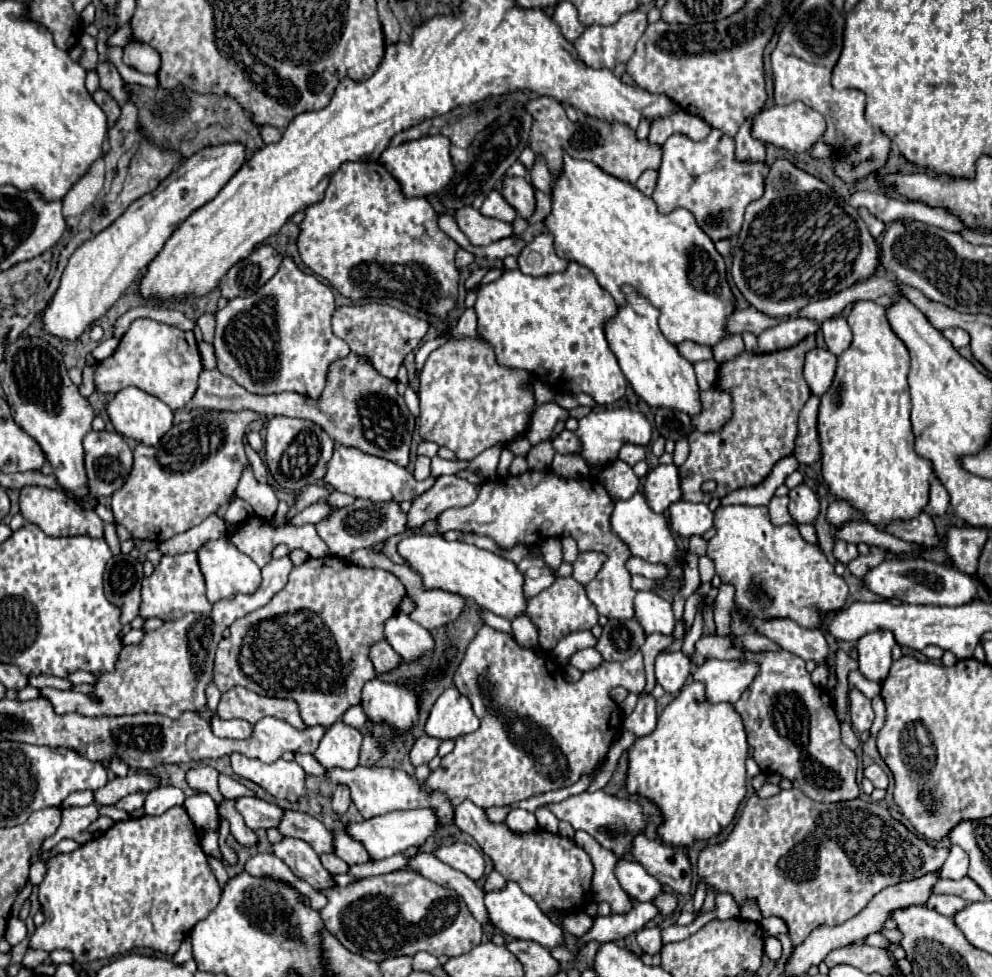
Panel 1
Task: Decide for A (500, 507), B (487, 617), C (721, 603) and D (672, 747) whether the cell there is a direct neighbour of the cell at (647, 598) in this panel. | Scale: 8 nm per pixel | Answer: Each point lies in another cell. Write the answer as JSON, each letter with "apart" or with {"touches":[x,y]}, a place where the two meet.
{"A":{"touches":[632,604]},"B":"apart","C":"apart","D":"apart"}

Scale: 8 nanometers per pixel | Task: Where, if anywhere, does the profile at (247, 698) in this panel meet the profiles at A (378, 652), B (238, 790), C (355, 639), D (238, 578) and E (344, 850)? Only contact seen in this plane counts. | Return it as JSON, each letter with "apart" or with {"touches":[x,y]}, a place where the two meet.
{"A":"apart","B":"apart","C":{"touches":[269,697]},"D":"apart","E":"apart"}

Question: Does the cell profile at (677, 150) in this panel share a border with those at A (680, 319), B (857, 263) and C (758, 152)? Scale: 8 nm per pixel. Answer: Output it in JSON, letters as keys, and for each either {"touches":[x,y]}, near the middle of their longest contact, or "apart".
{"A":{"touches":[689,211]},"B":{"touches":[750,203]},"C":{"touches":[740,159]}}

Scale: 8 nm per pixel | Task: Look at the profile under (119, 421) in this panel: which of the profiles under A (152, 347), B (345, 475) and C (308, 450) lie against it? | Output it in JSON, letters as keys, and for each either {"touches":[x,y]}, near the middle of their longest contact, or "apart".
{"A":{"touches":[147,393]},"B":"apart","C":"apart"}

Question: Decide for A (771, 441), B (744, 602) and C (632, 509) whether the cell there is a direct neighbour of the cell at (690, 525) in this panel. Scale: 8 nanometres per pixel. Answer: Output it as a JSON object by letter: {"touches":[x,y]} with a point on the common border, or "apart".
{"A":{"touches":[695,501]},"B":{"touches":[713,518]},"C":{"touches":[670,526]}}

